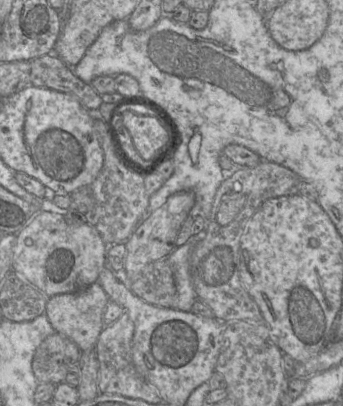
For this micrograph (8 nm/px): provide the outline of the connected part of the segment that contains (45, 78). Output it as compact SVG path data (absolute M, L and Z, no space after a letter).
M47 54L30 62L31 85L64 92L77 98L90 112L97 112L103 103L90 84L83 82L57 55Z

